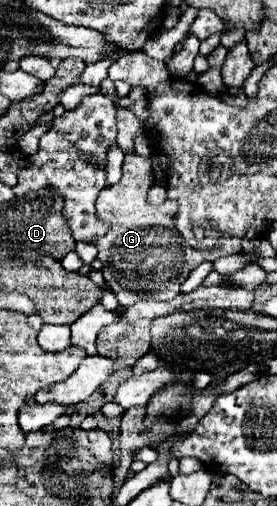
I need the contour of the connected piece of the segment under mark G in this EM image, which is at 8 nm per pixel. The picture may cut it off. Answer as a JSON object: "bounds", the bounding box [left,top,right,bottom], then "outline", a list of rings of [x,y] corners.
{"bounds":[95,108,241,306],"outline":[[[117,108],[117,126],[117,142],[125,154],[123,176],[97,198],[99,218],[111,222],[109,232],[95,240],[99,250],[97,258],[103,264],[105,282],[111,286],[121,306],[131,306],[141,300],[173,300],[193,268],[201,262],[215,262],[221,256],[237,254],[241,250],[241,240],[235,236],[221,236],[219,242],[207,250],[187,246],[173,228],[175,224],[169,220],[169,216],[175,216],[175,206],[169,204],[169,200],[161,206],[151,206],[147,202],[147,192],[155,184],[151,158],[133,152],[133,140],[143,134],[143,122],[131,110]]]}

